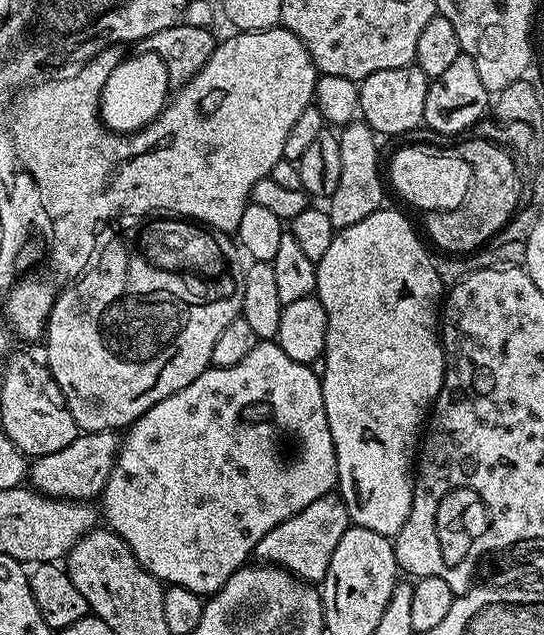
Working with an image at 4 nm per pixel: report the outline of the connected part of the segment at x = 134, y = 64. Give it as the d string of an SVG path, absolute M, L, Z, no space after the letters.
M144 49L142 53L129 54L118 62L105 80L99 101L99 116L106 128L117 133L142 129L165 109L171 87L167 65L157 52Z

